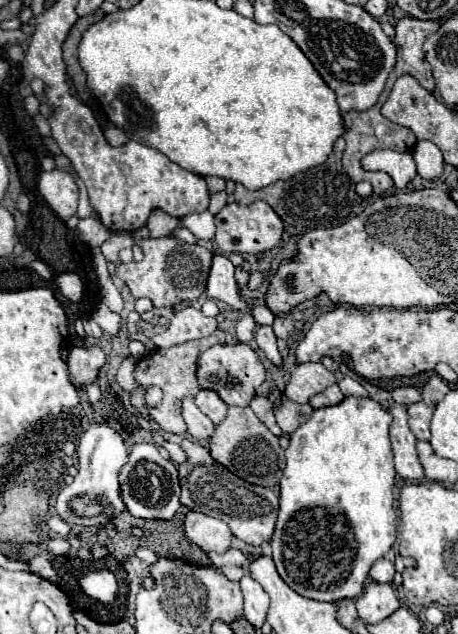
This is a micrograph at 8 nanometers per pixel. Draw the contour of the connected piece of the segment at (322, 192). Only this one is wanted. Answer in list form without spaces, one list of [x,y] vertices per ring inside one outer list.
[[[339,137],[333,145],[333,155],[323,165],[307,169],[307,171],[295,175],[293,179],[289,179],[287,183],[277,181],[269,187],[257,189],[257,191],[249,191],[239,183],[235,187],[235,193],[233,193],[235,201],[241,205],[249,205],[255,199],[263,199],[265,203],[269,203],[277,211],[277,215],[285,223],[293,225],[297,229],[297,233],[305,233],[305,231],[319,229],[319,227],[337,227],[349,219],[351,207],[357,199],[355,185],[351,183],[351,179],[347,177],[347,173],[343,171],[343,165],[341,165],[343,149],[345,149],[345,139]]]

